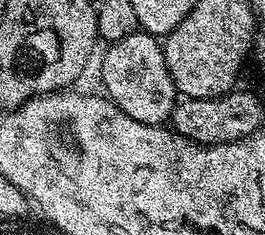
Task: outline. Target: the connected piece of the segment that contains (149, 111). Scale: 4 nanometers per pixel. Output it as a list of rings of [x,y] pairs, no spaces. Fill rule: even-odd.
[[[141,30],[130,34],[130,38],[111,41],[105,48],[108,49],[100,60],[100,80],[107,99],[130,114],[134,122],[163,125],[178,102],[178,93],[166,66],[163,43]]]

